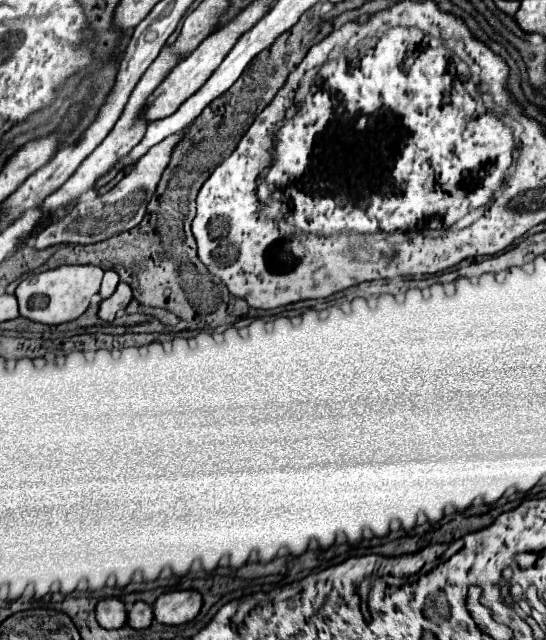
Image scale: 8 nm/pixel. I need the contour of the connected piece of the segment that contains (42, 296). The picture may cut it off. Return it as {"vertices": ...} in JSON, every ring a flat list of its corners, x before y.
{"vertices":[[60,266,40,274,30,274,16,288,20,316,42,324,62,324,82,316,94,294,100,290,104,270,98,266]]}

